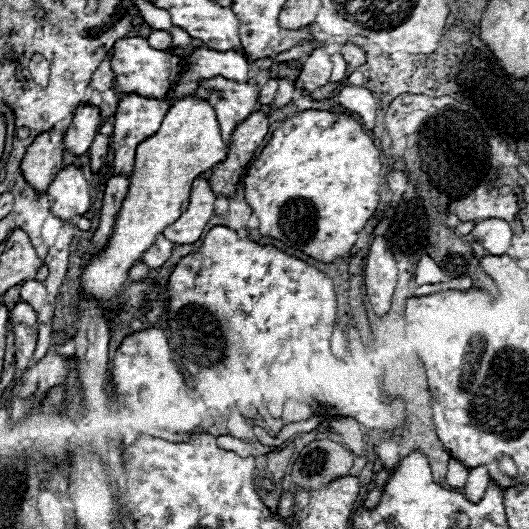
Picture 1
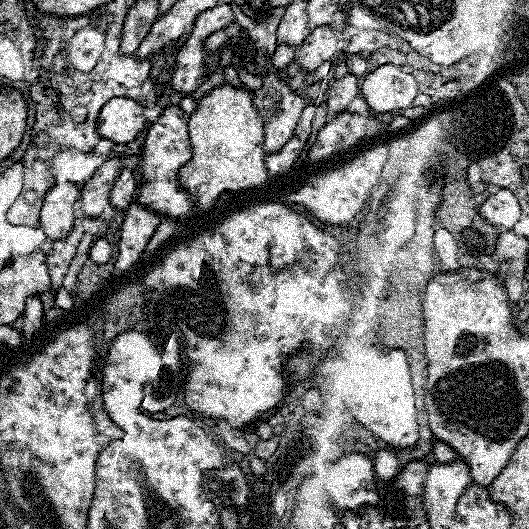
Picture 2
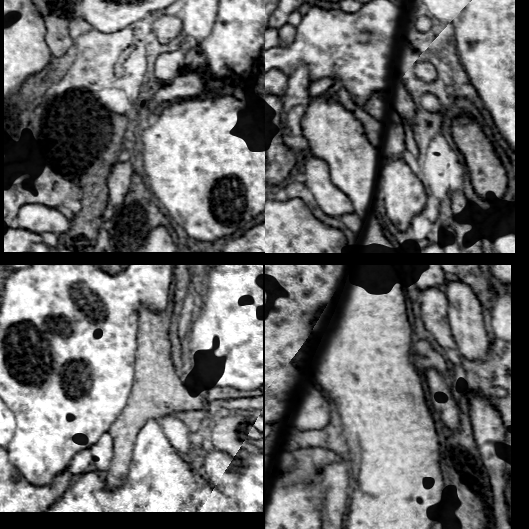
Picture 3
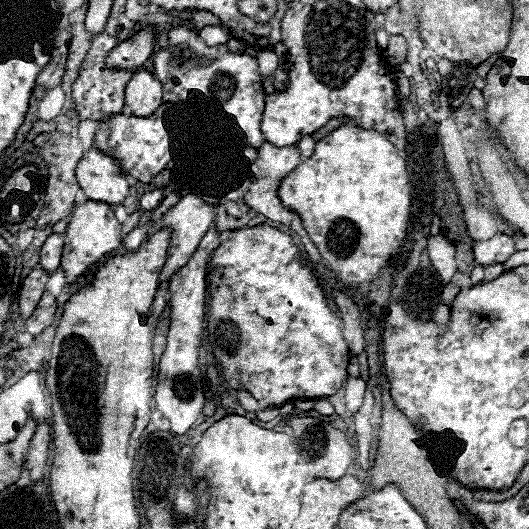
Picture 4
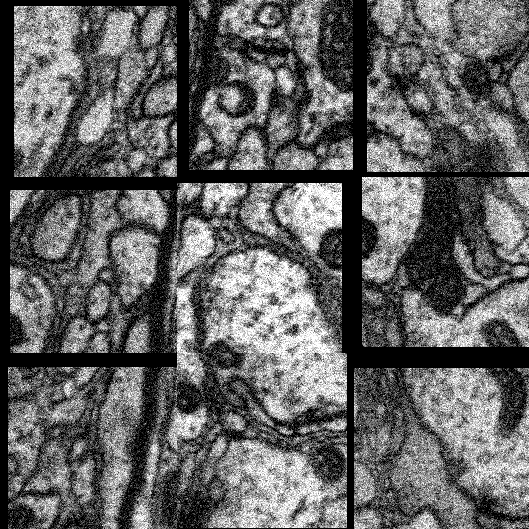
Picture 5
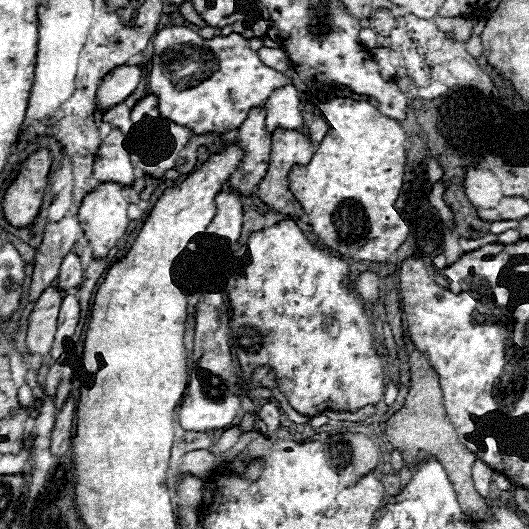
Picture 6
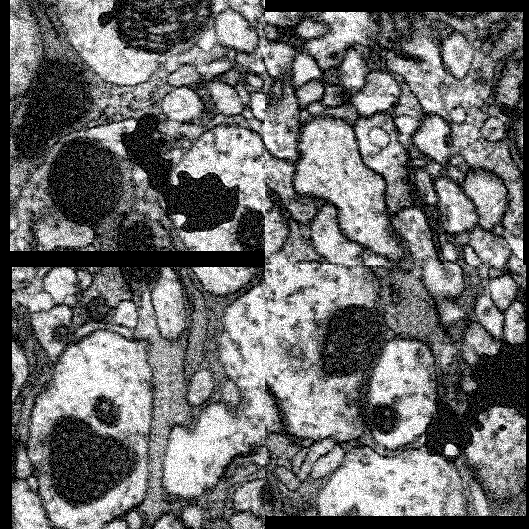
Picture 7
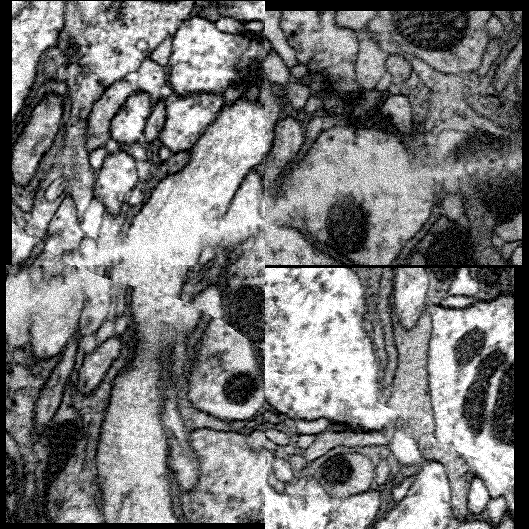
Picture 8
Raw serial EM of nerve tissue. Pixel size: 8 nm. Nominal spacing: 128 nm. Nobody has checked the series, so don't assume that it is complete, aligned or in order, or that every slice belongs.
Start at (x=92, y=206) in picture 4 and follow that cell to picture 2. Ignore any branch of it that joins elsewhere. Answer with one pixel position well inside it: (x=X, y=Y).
(x=95, y=195)

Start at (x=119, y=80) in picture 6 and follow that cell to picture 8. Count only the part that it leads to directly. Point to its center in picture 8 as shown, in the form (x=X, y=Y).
(x=98, y=126)

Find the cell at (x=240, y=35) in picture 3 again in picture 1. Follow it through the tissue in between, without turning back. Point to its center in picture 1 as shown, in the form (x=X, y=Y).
(x=258, y=9)

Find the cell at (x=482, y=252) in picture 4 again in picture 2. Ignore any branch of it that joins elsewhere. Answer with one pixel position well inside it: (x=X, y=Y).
(x=504, y=210)

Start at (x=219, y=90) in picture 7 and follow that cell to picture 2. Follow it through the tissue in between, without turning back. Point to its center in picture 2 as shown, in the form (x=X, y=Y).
(x=341, y=95)

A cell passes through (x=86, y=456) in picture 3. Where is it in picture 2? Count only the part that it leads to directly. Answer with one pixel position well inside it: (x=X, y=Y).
(x=445, y=484)

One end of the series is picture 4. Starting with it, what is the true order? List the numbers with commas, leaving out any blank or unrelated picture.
4, 5, 6, 3, 8, 1, 7, 2

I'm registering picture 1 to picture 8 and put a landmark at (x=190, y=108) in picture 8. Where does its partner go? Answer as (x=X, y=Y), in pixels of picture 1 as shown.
(x=134, y=126)

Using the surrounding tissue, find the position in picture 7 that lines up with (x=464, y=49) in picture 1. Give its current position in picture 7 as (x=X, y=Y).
(x=68, y=78)

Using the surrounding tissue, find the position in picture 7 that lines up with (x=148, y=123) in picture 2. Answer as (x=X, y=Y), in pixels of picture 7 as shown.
(x=400, y=131)

